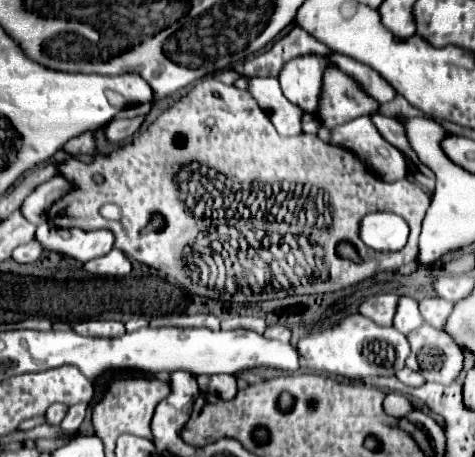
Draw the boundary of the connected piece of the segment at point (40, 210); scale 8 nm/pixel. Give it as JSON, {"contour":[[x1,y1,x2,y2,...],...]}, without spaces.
{"contour":[[53,176,51,180,43,182,41,186,37,186,27,198,25,202,21,204,21,214,33,222,33,224,39,224,43,222,43,214,51,208,51,204,55,200,59,200,65,192,71,190,71,184,63,178,63,176]]}

